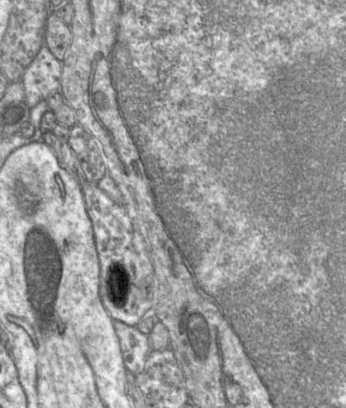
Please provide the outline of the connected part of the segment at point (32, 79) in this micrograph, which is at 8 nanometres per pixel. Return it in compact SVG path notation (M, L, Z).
M43 45L20 79L30 109L60 91L61 72L62 63Z

